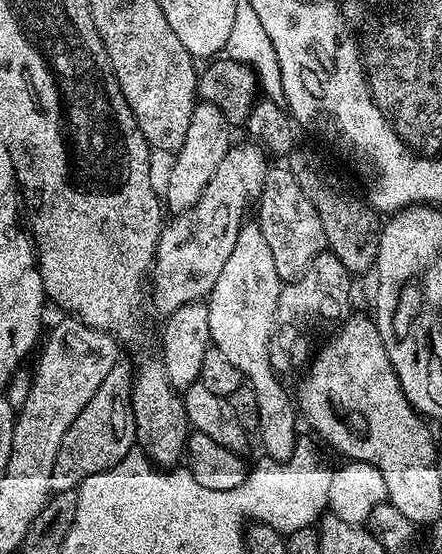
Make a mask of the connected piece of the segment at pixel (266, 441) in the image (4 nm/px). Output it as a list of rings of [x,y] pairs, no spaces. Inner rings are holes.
[[[247,221],[241,226],[239,237],[235,237],[235,249],[231,249],[231,257],[223,265],[219,273],[219,281],[211,289],[207,297],[209,308],[207,309],[207,325],[209,326],[209,341],[212,347],[219,349],[235,369],[239,369],[242,380],[255,393],[255,401],[259,401],[259,425],[256,434],[261,435],[261,447],[264,454],[271,459],[287,461],[295,449],[299,432],[297,432],[297,419],[299,423],[299,407],[289,396],[284,385],[280,383],[278,372],[273,369],[273,362],[269,356],[269,349],[273,345],[277,329],[277,306],[279,305],[279,293],[283,286],[283,280],[279,273],[275,273],[275,260],[271,258],[271,249],[267,240],[255,221]]]

